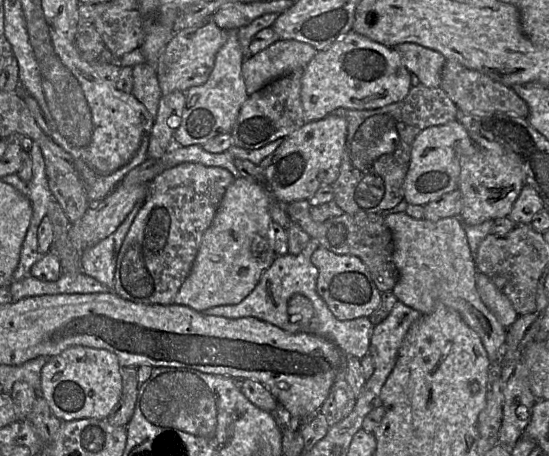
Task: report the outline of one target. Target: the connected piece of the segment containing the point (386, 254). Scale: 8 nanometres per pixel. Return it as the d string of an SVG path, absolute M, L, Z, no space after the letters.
M308 200L293 201L284 207L290 221L297 224L310 238L317 240L319 246L335 254L358 257L367 266L376 287L381 293L393 290L398 280L398 271L392 259L392 234L381 214L344 213L340 216L330 217L323 222L316 222L310 215L311 205Z

